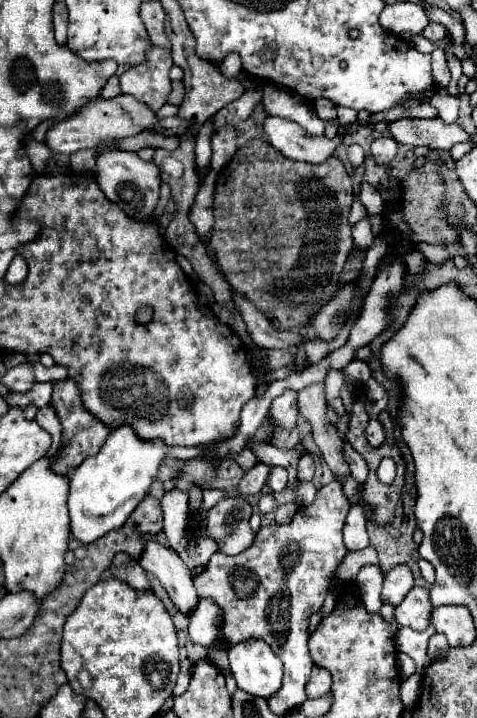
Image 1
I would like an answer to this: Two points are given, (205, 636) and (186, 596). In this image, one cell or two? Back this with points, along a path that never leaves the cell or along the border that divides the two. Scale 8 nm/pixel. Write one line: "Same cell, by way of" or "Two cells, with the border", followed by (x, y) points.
Two cells, with the border (189, 616), (190, 613), (192, 613), (192, 611), (195, 610), (195, 608), (197, 608), (199, 600)

